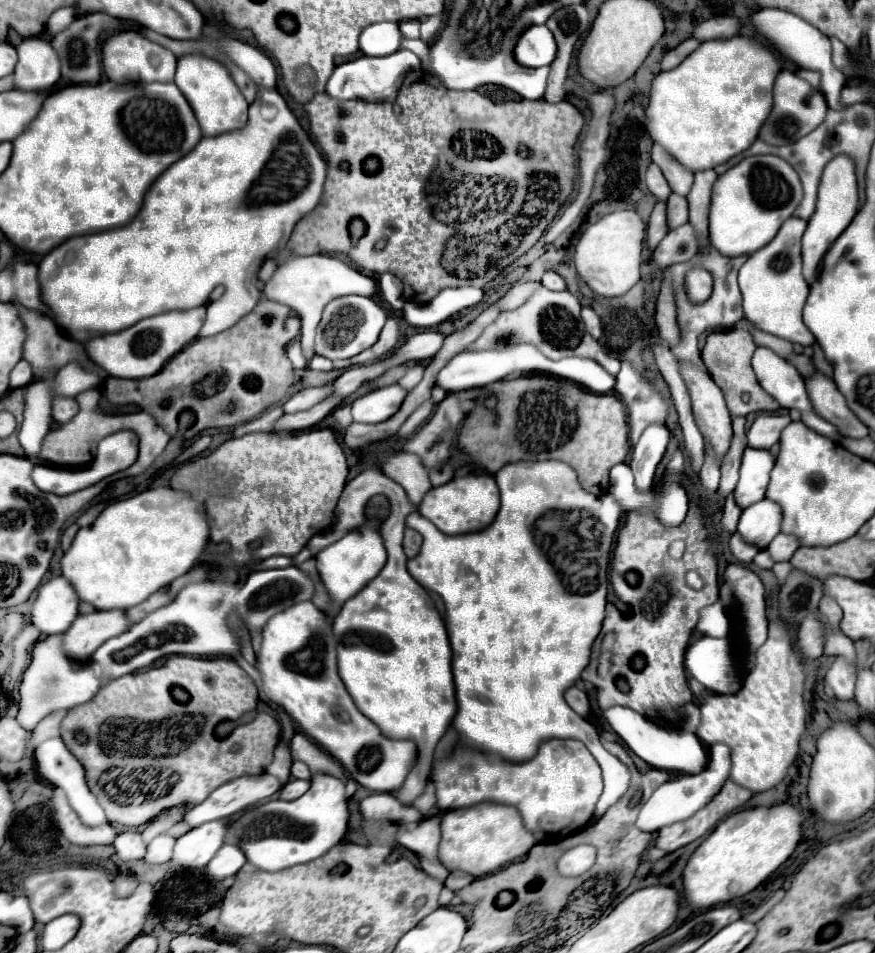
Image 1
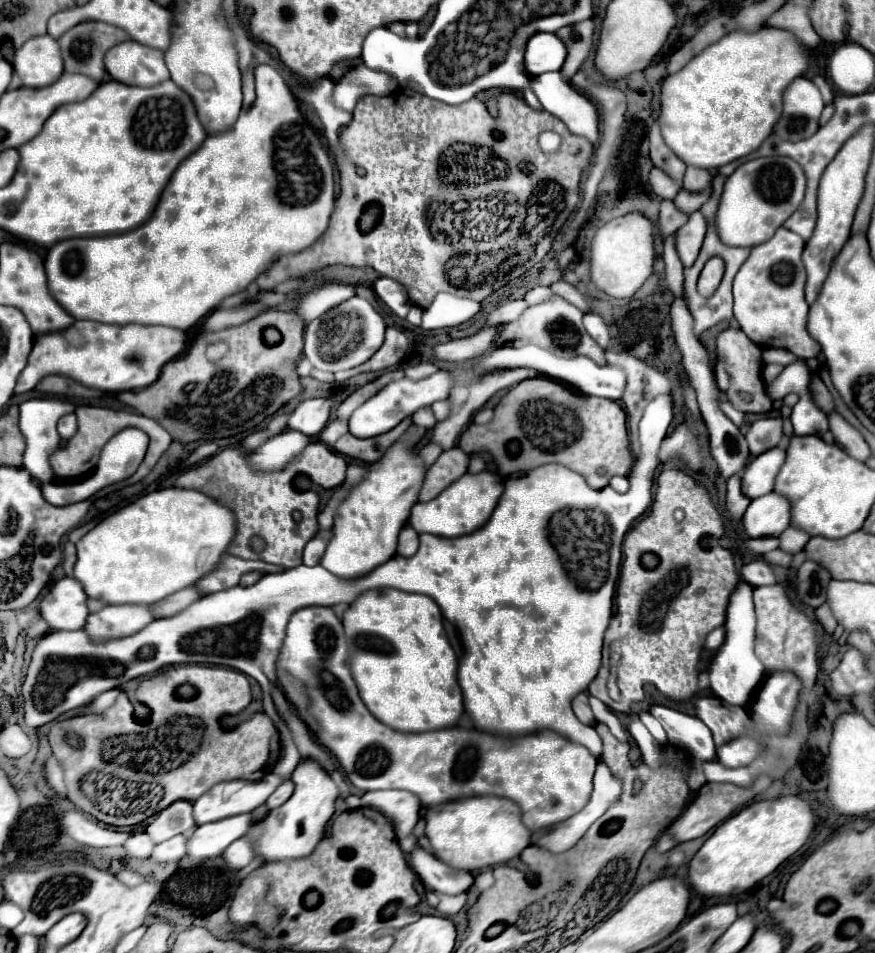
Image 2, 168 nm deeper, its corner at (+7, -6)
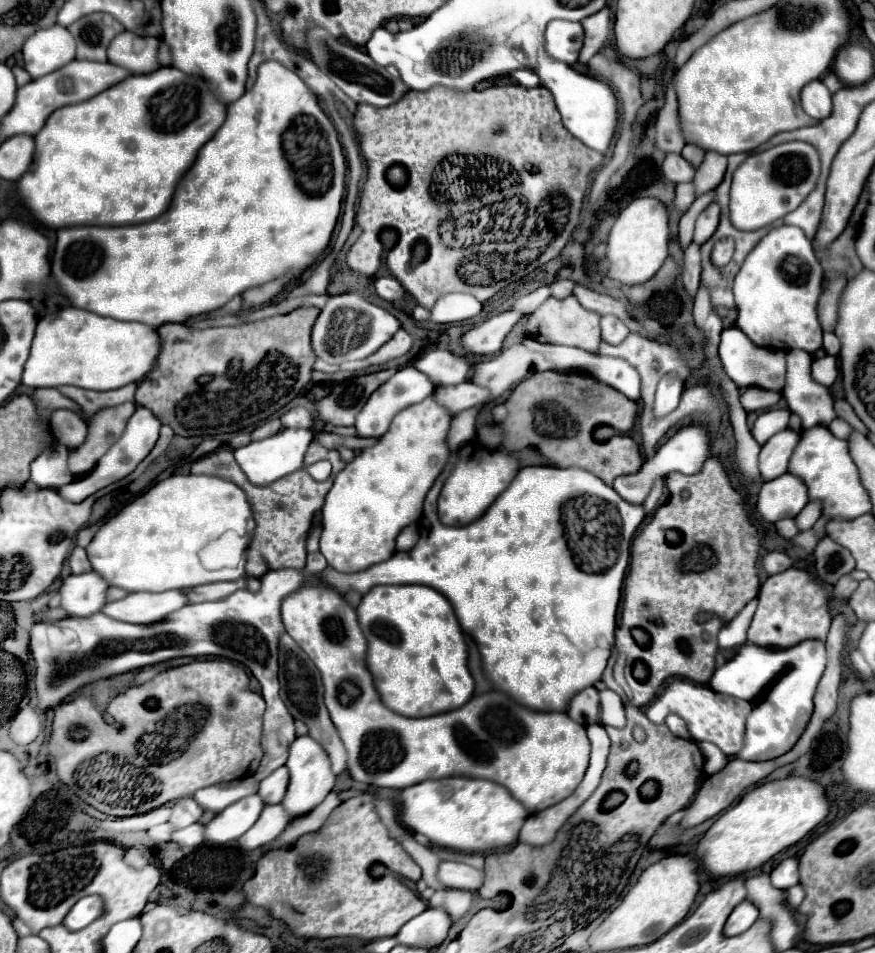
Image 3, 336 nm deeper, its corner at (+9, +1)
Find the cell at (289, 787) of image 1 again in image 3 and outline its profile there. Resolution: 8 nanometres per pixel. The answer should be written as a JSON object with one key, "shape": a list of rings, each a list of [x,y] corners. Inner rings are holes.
{"shape":[[[279,767],[277,771],[273,771],[269,777],[265,777],[261,781],[259,795],[269,805],[279,803],[287,791],[287,785],[289,785],[289,771],[287,771],[287,767]]]}

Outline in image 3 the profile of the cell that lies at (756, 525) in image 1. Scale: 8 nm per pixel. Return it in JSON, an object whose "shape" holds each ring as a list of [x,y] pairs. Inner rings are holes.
{"shape":[[[785,473],[761,487],[757,513],[769,523],[777,523],[779,519],[795,517],[807,503],[809,499],[801,479]]]}

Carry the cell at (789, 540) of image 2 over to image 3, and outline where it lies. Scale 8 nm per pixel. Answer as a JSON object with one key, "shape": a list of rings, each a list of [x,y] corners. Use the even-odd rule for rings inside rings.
{"shape":[[[807,503],[801,513],[795,517],[795,525],[799,531],[807,531],[815,525],[815,521],[821,517],[821,505],[819,503]]]}

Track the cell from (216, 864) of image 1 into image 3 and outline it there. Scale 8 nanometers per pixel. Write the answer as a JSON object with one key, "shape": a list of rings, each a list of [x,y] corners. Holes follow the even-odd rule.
{"shape":[[[265,805],[265,809],[261,811],[257,823],[245,831],[245,835],[241,835],[237,839],[239,847],[245,851],[253,851],[257,847],[263,847],[265,843],[273,841],[289,823],[289,815],[285,815],[281,805]]]}

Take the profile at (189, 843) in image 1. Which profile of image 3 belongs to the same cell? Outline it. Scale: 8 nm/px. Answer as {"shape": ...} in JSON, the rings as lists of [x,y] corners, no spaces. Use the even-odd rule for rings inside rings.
{"shape":[[[249,795],[229,805],[225,811],[217,813],[213,821],[205,825],[205,841],[217,843],[217,845],[235,841],[259,819],[263,805],[265,803],[259,795]]]}

